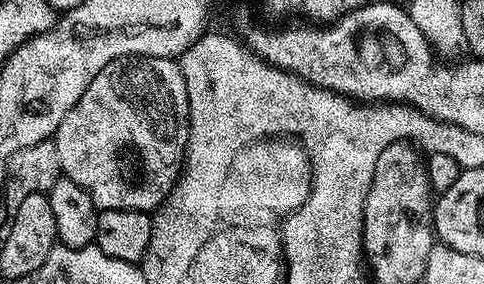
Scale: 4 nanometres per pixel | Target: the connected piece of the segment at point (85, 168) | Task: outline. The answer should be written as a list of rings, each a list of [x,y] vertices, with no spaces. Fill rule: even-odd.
[[[129,55],[126,59],[113,59],[111,63],[104,65],[104,69],[100,69],[100,73],[96,73],[92,85],[88,85],[88,89],[84,89],[84,97],[80,97],[80,101],[76,101],[76,105],[66,114],[64,121],[60,121],[58,132],[52,137],[52,141],[56,145],[56,153],[60,153],[63,176],[76,181],[76,185],[84,188],[92,197],[94,206],[99,211],[132,209],[133,211],[150,213],[161,206],[162,202],[168,198],[170,190],[174,187],[174,183],[182,171],[186,142],[189,137],[189,119],[190,106],[188,105],[188,93],[184,85],[181,66],[173,59],[161,59],[160,57],[148,57],[147,55]]]

